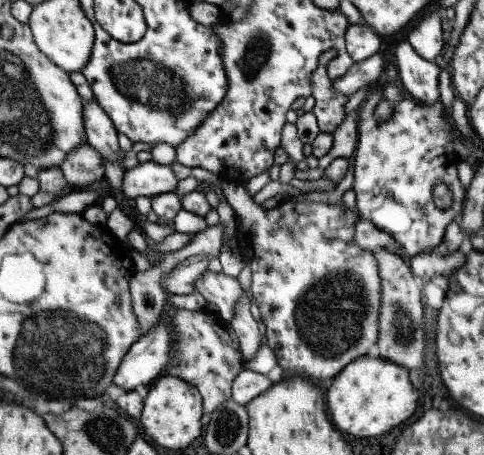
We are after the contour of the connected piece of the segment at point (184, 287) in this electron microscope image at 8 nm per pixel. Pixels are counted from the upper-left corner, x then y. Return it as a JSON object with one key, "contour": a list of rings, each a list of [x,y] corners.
{"contour":[[[207,255],[188,256],[172,268],[168,274],[162,274],[159,283],[166,291],[176,295],[192,293],[194,281],[207,270],[208,264]]]}

